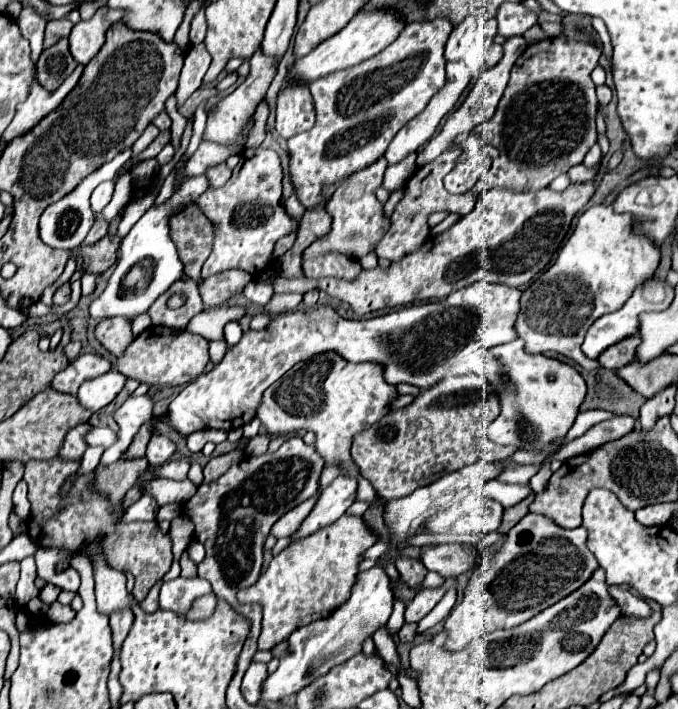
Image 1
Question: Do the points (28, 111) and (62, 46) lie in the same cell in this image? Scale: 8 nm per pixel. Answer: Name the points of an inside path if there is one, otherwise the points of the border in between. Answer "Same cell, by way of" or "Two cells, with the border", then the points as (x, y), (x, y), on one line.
Two cells, with the border (35, 80), (43, 88), (46, 88), (47, 90), (56, 90), (63, 83), (63, 81), (74, 72), (74, 69), (78, 66), (78, 64)

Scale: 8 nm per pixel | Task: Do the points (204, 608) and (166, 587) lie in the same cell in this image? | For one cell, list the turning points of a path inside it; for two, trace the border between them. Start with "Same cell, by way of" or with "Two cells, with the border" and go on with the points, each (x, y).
Two cells, with the border (185, 617), (189, 610), (191, 610), (191, 607), (193, 606), (195, 600), (201, 598), (202, 596), (208, 596), (209, 594), (213, 593)

